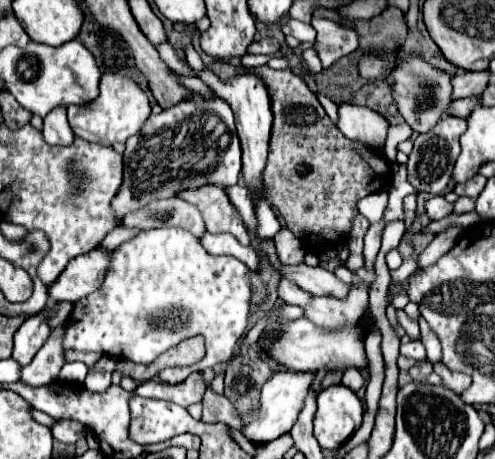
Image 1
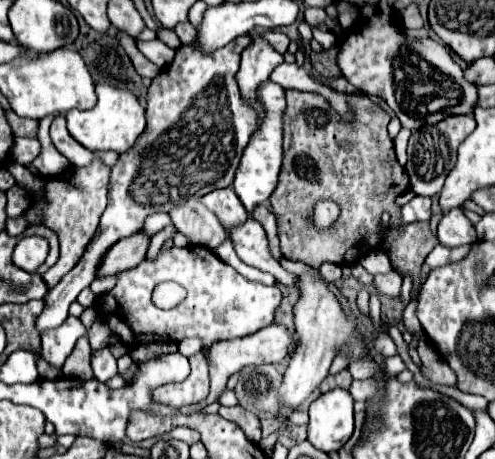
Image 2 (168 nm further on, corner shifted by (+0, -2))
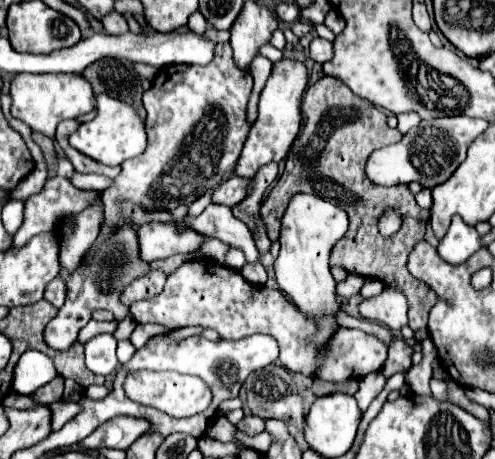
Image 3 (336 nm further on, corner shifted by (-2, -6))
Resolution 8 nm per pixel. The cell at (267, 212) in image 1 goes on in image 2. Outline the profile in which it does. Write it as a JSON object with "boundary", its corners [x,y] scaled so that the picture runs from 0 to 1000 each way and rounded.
{"boundary":[[[539,174],[535,183],[523,187],[519,196],[523,222],[535,235],[535,253],[523,270],[523,283],[507,296],[503,314],[491,327],[483,366],[475,375],[475,392],[471,392],[471,410],[483,427],[483,436],[495,444],[499,462],[507,466],[511,453],[527,440],[535,440],[547,418],[560,405],[560,383],[568,370],[568,349],[572,349],[572,253],[576,253],[576,192]]]}

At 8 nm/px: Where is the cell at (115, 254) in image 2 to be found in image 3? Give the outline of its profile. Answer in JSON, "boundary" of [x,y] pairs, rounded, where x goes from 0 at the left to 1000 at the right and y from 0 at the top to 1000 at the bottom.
{"boundary":[[[305,484],[305,488],[281,492],[277,523],[281,523],[285,566],[313,571],[354,553],[398,549],[406,510],[398,510],[386,497],[366,497],[354,488]]]}

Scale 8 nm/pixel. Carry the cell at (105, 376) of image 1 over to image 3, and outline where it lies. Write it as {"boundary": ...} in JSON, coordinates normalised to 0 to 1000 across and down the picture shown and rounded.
{"boundary":[[[200,728],[172,749],[176,802],[188,815],[220,819],[236,806],[240,789],[236,789],[236,776],[232,776],[232,749],[236,745],[224,728]]]}

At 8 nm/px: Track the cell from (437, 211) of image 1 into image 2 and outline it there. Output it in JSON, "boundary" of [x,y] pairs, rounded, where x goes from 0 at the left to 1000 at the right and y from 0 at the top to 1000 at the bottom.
{"boundary":[[[915,453],[903,466],[895,466],[895,475],[887,484],[883,514],[887,514],[887,527],[903,540],[964,527],[960,492],[943,479],[935,458],[927,458],[927,453]]]}

